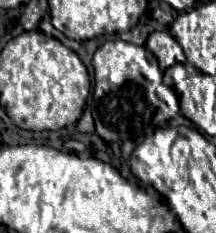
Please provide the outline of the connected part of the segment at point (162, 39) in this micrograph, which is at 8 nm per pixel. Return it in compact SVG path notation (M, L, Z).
M154 31L148 41L146 41L148 51L152 51L158 59L160 69L164 71L166 67L172 67L176 63L186 63L182 47L176 43L176 39L168 31Z

